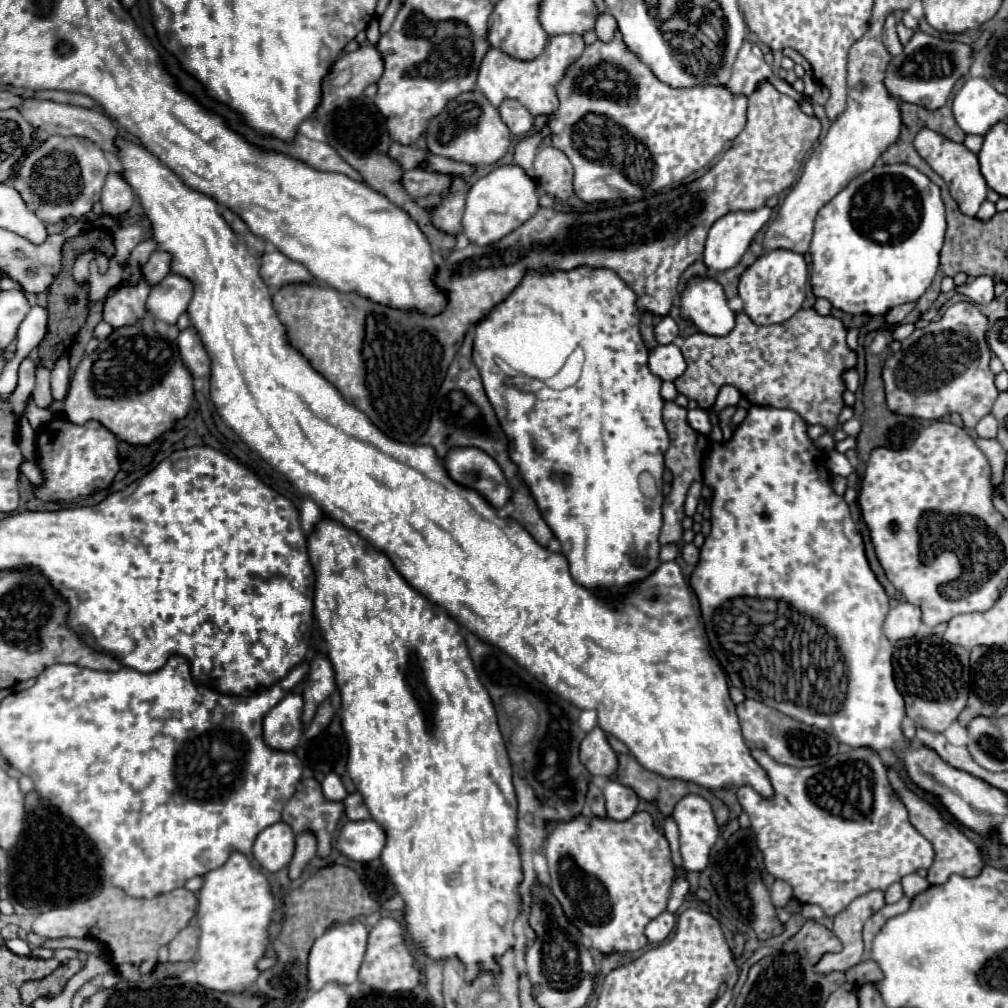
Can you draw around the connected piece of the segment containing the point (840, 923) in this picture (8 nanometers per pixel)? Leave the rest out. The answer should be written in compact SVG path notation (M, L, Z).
M870 890L868 894L862 894L854 902L850 902L836 918L834 918L834 934L842 940L842 950L824 954L824 958L818 962L820 974L830 974L834 970L848 970L850 966L856 966L862 962L862 926L864 922L878 912L884 906L884 892L882 890Z

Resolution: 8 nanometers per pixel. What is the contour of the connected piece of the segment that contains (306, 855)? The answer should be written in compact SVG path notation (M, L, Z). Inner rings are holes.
M304 832L296 838L296 852L294 858L288 866L288 876L290 880L298 880L304 872L304 868L308 866L308 862L314 858L316 854L316 838L310 832Z

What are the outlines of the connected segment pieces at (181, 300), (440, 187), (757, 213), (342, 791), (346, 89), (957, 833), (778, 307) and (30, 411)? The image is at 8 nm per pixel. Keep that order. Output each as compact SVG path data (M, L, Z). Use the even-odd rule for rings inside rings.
M170 272L162 282L152 288L146 306L152 318L176 324L178 316L188 308L190 300L192 282L188 282L188 278L180 278L180 274Z
M416 168L416 170L402 172L400 184L414 200L420 200L426 196L444 194L450 186L450 178L446 174L436 174L436 172L426 172Z
M764 206L752 212L730 212L714 222L708 232L704 264L712 272L734 268L748 250L752 238L768 222L772 208Z
M328 774L322 782L322 790L328 800L344 800L348 794L346 788L342 786L342 780L338 778L338 774Z
M372 44L362 46L362 48L354 50L354 52L342 54L342 56L332 64L330 72L326 74L326 78L322 80L322 100L320 100L320 106L316 108L316 112L312 114L312 118L320 118L320 116L328 114L332 108L342 106L342 104L348 102L348 100L358 98L368 84L378 82L378 78L382 76L382 70L384 70L382 56L380 56L380 52L376 50L376 46L372 46Z
M888 768L888 780L890 780L890 786L892 786L892 792L896 794L896 798L906 806L908 814L910 814L910 824L934 846L934 852L936 852L936 858L934 858L934 864L928 868L928 882L930 884L944 884L948 880L950 874L962 874L962 876L976 876L982 868L984 868L984 862L982 862L982 856L980 856L980 850L976 848L976 844L952 822L948 820L942 810L938 810L934 804L930 804L920 792L912 790L902 774L896 770L896 768Z
M770 250L750 264L738 282L738 296L744 302L742 312L750 316L756 324L778 324L786 322L792 314L802 308L806 298L806 282L808 282L808 266L802 254L792 250Z
M32 400L28 402L28 406L26 406L24 414L28 416L28 422L30 422L30 426L32 426L34 430L38 430L42 424L48 424L48 422L52 422L52 418L56 416L52 410L38 408L38 406L36 406Z

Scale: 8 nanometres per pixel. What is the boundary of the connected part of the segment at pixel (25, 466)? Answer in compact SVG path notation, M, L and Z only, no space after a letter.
M24 460L22 464L20 464L20 472L22 474L26 474L26 478L34 484L34 488L38 488L38 486L42 486L44 484L44 472L40 470L40 466L38 466L38 462L28 462L28 460Z

